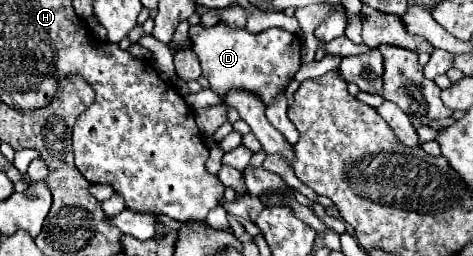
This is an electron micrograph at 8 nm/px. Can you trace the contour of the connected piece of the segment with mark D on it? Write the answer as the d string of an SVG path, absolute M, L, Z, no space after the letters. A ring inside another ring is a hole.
M216 23L210 29L194 25L190 27L190 41L192 51L200 59L202 75L210 81L210 89L222 99L232 89L246 89L270 105L290 85L294 73L300 69L302 41L284 29L266 29L252 35L246 29L228 29L224 23Z

